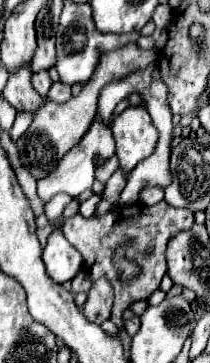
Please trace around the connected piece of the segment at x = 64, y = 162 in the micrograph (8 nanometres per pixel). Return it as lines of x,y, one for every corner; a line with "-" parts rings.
98,118
94,120
94,124
90,126
90,132
86,132
86,136
84,136
84,140
78,144
78,146
74,146
60,162
58,162
58,166
48,174
48,176
44,176
44,178
40,178
38,180
38,198
42,200
42,204
46,204
46,202
50,202
52,200
52,196
56,196
56,194
60,194
60,192
66,192
66,194
70,194
72,198
78,198
78,194
82,194
84,190
88,190
90,186
92,186
92,182
94,182
94,160
96,160
96,156
114,156
114,138
112,138
112,132
110,132
110,128
108,126
104,126

